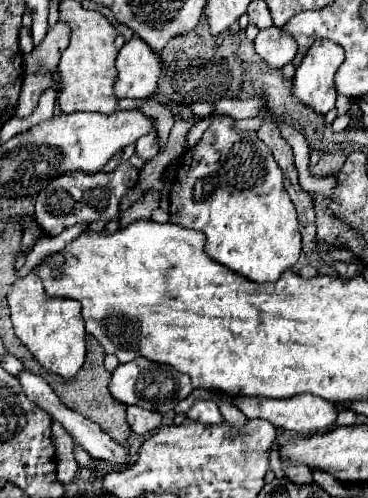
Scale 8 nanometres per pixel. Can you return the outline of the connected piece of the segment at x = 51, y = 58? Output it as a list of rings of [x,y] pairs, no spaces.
[[[62,20],[56,22],[56,26],[52,26],[44,38],[44,42],[34,48],[34,52],[24,56],[24,64],[26,64],[26,72],[32,70],[50,70],[54,72],[60,60],[60,54],[66,50],[66,46],[70,44],[70,26]]]

